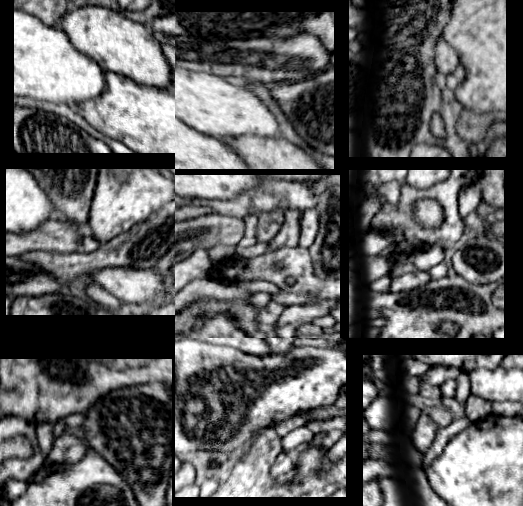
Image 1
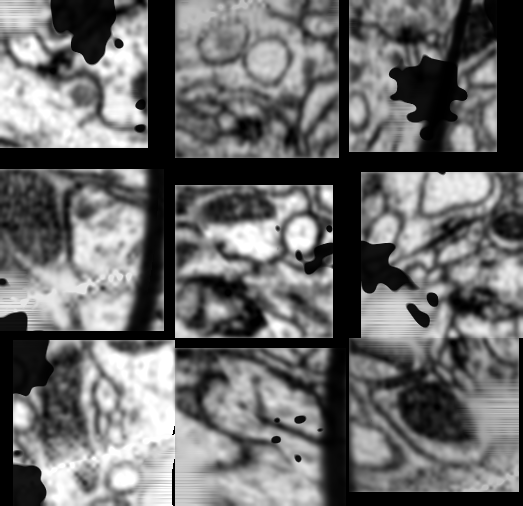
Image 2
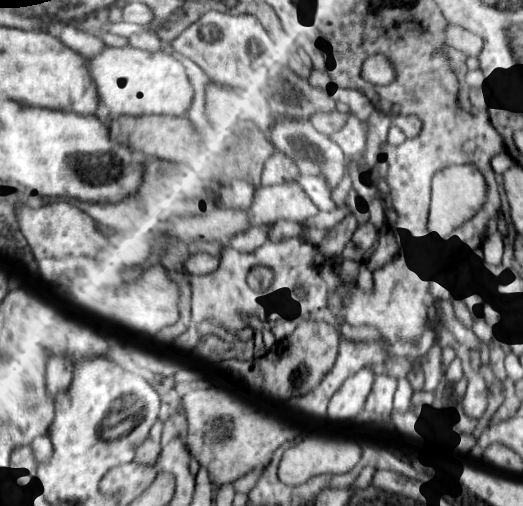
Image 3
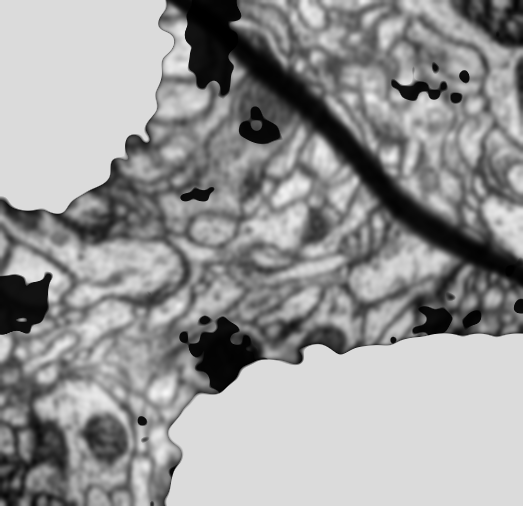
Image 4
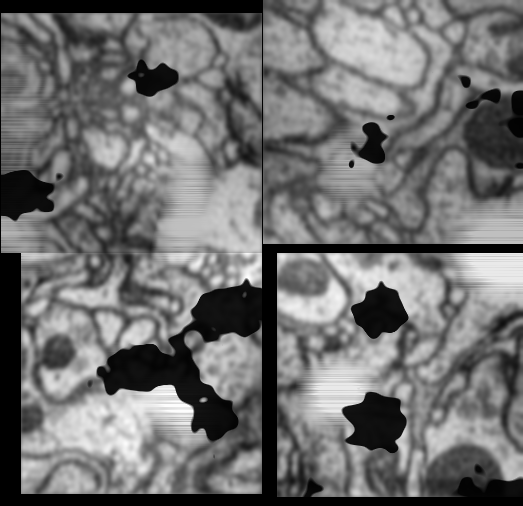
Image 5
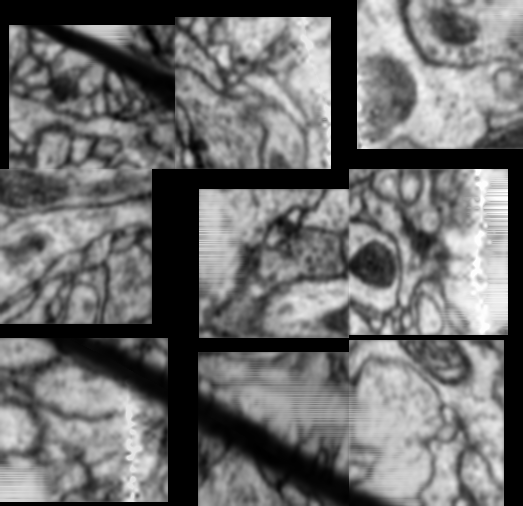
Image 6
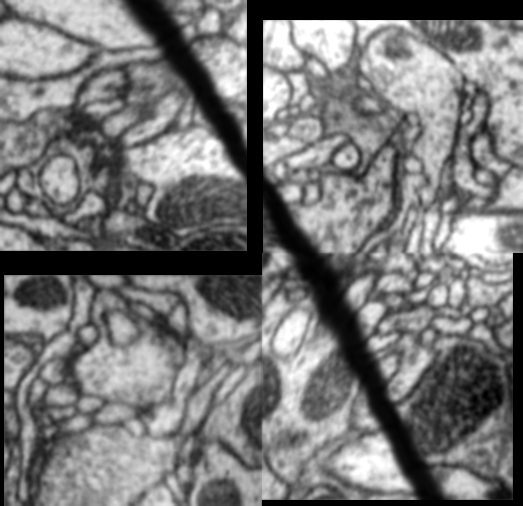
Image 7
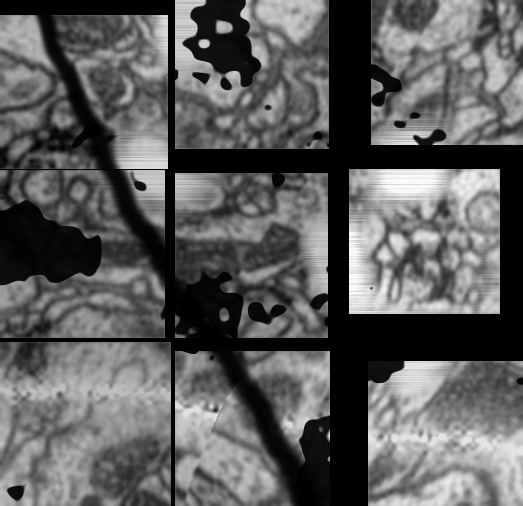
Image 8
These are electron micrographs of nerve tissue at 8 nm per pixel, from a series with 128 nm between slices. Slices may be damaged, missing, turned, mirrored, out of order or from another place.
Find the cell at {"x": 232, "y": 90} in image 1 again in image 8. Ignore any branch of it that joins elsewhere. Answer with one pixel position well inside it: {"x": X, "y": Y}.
{"x": 29, "y": 34}

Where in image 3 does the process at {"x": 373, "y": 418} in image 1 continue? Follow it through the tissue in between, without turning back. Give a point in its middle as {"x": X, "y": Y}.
{"x": 350, "y": 401}

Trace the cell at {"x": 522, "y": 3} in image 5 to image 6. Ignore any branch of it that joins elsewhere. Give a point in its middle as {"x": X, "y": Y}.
{"x": 217, "y": 366}

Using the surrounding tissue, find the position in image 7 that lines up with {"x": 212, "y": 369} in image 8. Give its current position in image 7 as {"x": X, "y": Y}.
{"x": 257, "y": 369}

